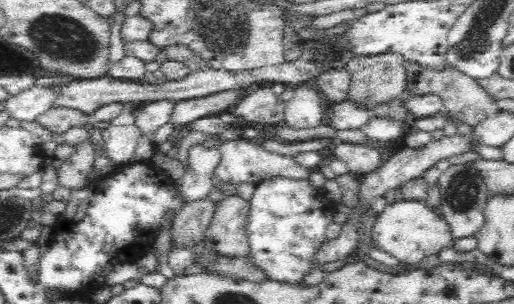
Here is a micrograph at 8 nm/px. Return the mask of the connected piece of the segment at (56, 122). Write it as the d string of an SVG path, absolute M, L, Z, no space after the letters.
M53 107L36 118L38 123L55 135L63 135L71 128L82 128L92 122L89 115L72 108Z

